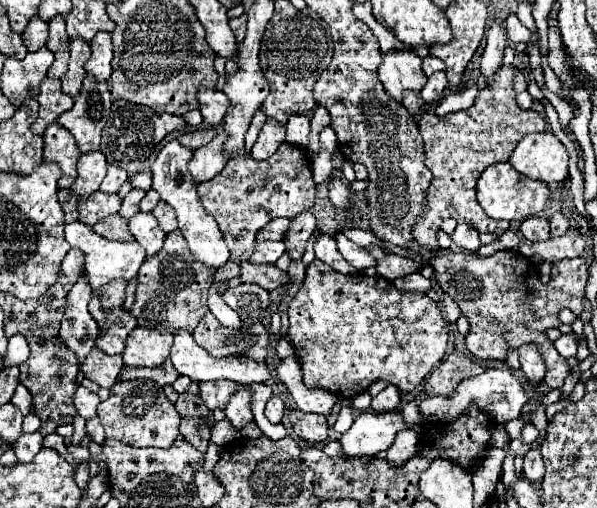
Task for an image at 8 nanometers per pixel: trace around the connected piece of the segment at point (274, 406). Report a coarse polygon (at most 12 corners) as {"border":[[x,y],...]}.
{"border":[[272,397],[264,409],[272,423],[280,423],[284,403],[280,397]]}

